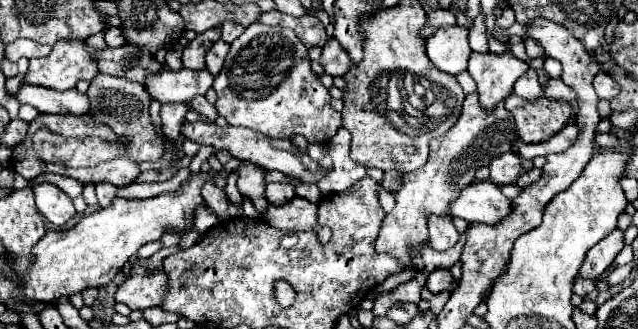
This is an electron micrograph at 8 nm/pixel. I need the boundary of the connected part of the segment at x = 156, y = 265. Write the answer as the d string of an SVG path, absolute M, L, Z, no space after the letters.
M179 246L166 247L148 259L138 259L132 267L130 279L118 287L116 301L140 311L162 305L162 297L166 297L166 275L162 273L162 261L178 251L181 251Z

